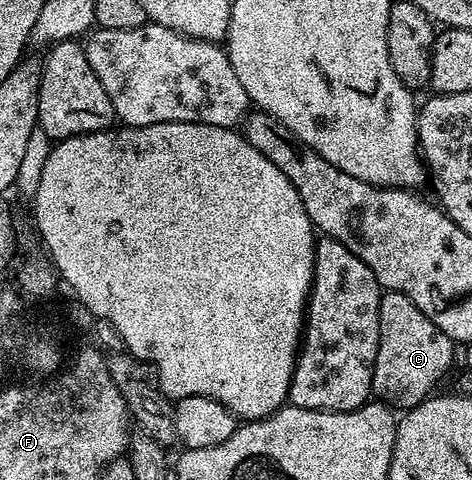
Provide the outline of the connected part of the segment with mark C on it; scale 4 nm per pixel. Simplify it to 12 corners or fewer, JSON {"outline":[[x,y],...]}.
{"outline":[[383,292],[373,396],[413,409],[456,345],[412,299]]}

